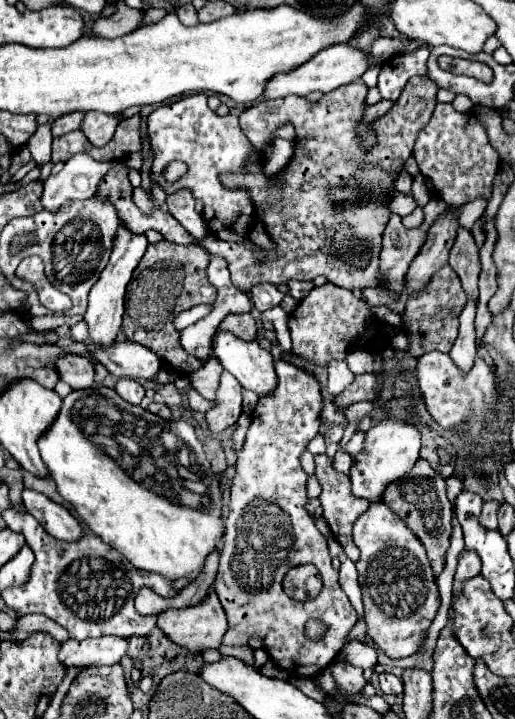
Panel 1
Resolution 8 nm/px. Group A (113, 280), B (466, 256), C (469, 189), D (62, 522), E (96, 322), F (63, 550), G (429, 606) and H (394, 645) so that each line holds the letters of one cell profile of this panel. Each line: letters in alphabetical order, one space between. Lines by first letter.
A E
B
C
D
F
G H

